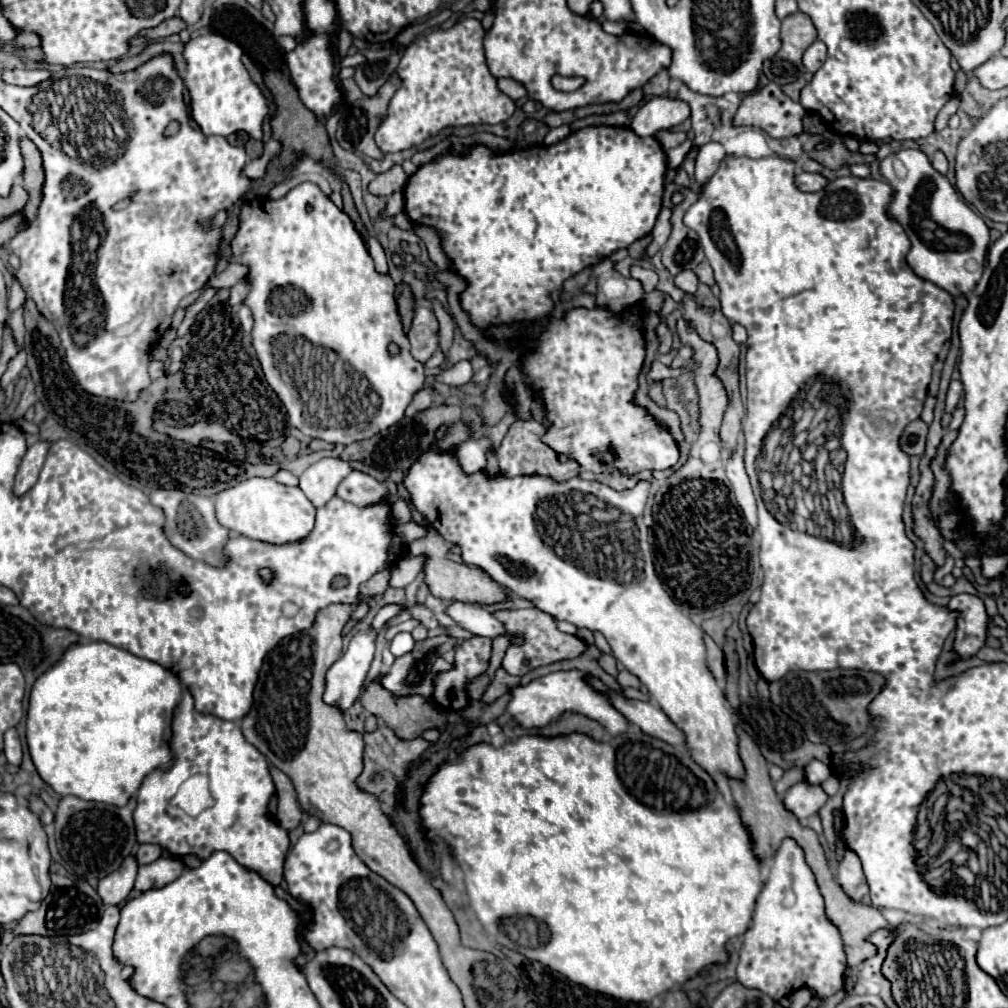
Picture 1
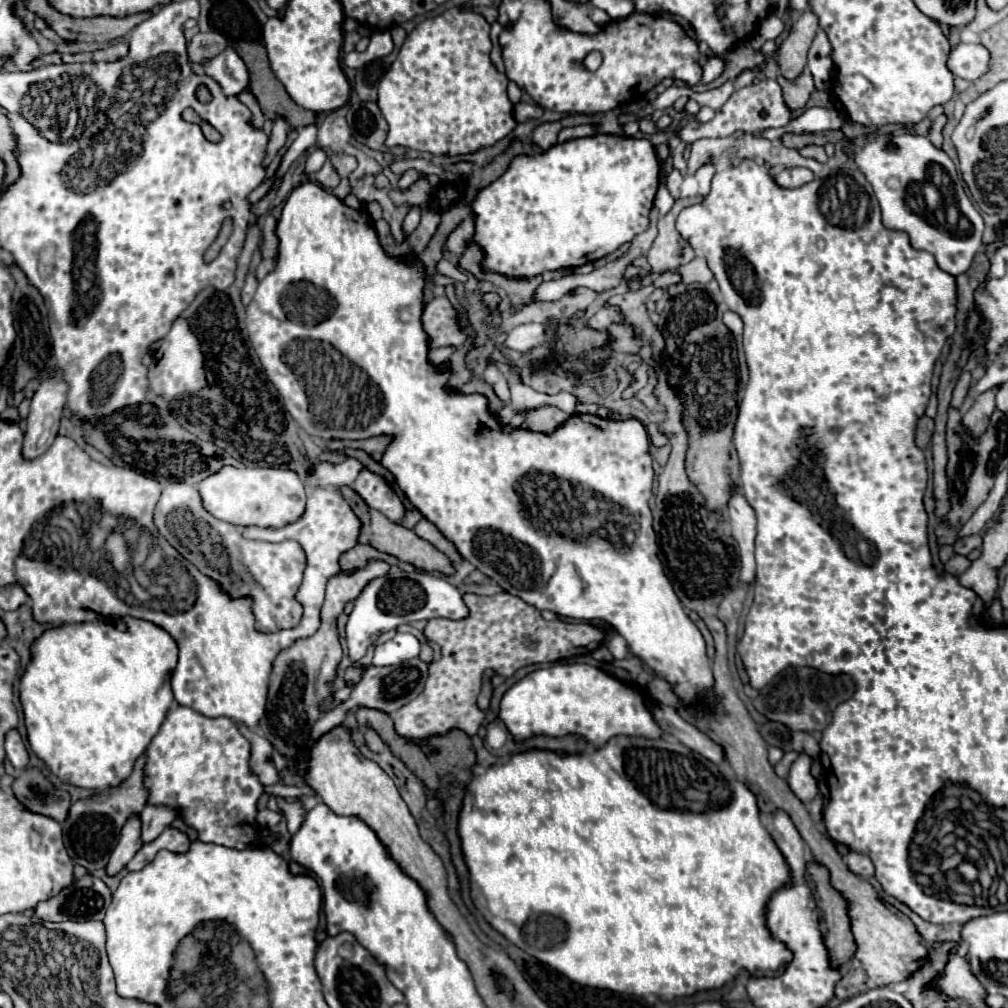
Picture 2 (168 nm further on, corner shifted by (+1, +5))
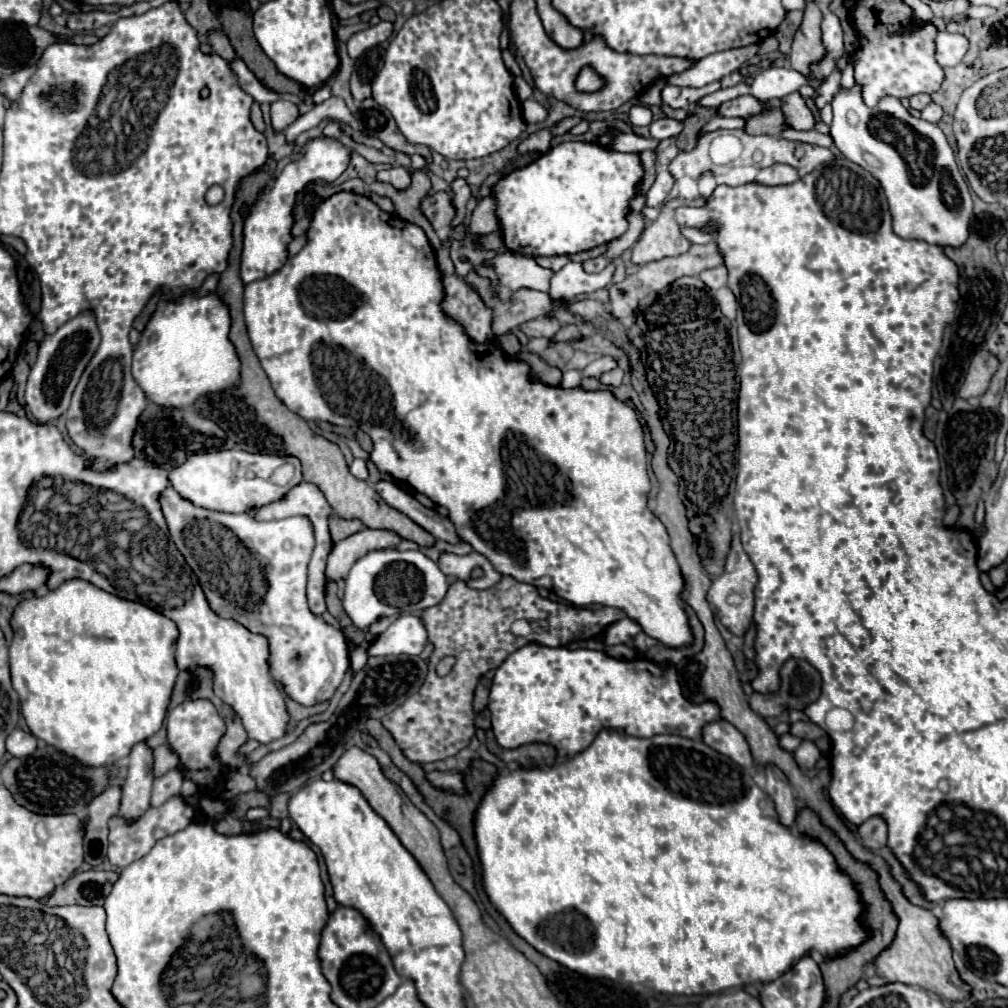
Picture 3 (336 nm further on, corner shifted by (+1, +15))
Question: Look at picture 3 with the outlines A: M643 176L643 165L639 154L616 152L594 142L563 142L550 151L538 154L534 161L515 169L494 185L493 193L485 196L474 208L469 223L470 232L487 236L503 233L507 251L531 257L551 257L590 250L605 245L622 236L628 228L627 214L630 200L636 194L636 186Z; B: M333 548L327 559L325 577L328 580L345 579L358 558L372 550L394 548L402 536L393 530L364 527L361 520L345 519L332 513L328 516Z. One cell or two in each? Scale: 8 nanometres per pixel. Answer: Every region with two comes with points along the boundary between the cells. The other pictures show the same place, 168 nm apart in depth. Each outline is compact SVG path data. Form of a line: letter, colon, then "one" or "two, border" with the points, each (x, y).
A: two, border (493, 192), (496, 204), (495, 214), (500, 225), (500, 231)
B: two, border (365, 527), (349, 535), (333, 543)

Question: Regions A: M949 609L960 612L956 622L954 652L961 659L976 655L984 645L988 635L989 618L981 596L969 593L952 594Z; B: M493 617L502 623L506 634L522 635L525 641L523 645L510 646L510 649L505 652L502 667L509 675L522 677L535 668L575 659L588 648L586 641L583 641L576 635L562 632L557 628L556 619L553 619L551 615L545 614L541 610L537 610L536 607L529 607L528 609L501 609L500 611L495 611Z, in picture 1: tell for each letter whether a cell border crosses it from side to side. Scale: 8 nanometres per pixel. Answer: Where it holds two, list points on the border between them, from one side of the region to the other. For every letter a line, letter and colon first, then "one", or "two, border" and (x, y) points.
A: one
B: one

